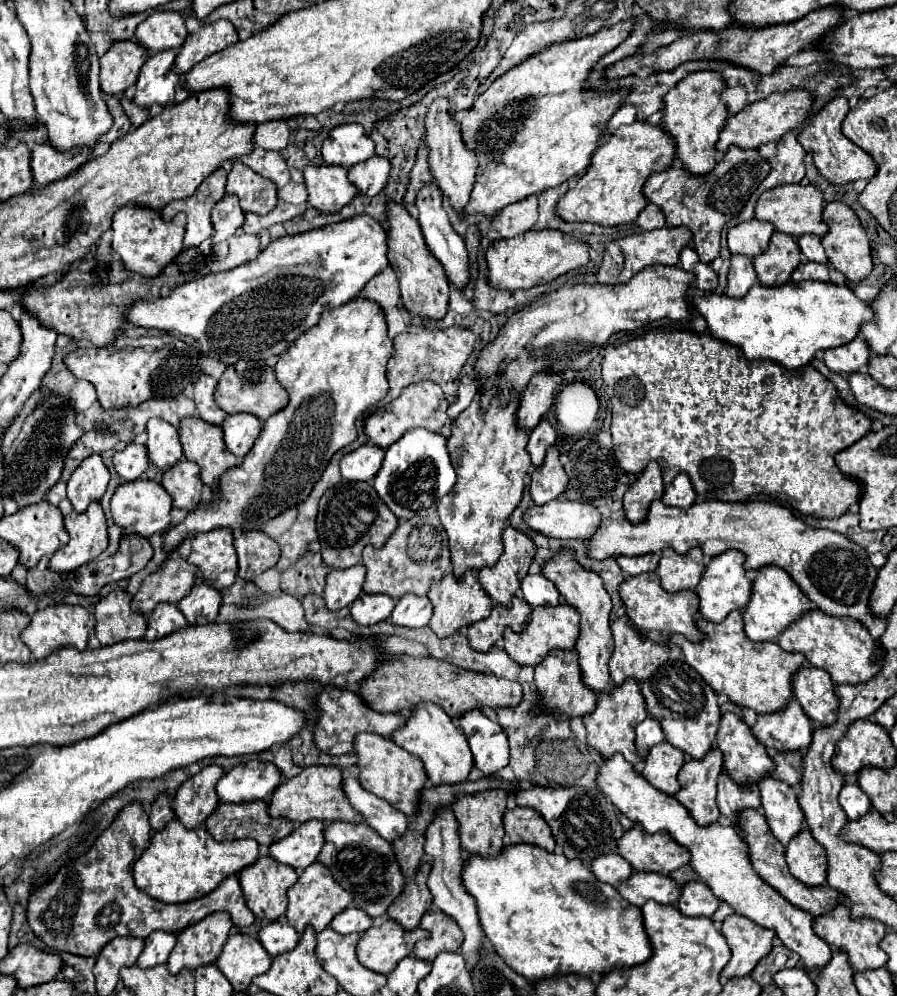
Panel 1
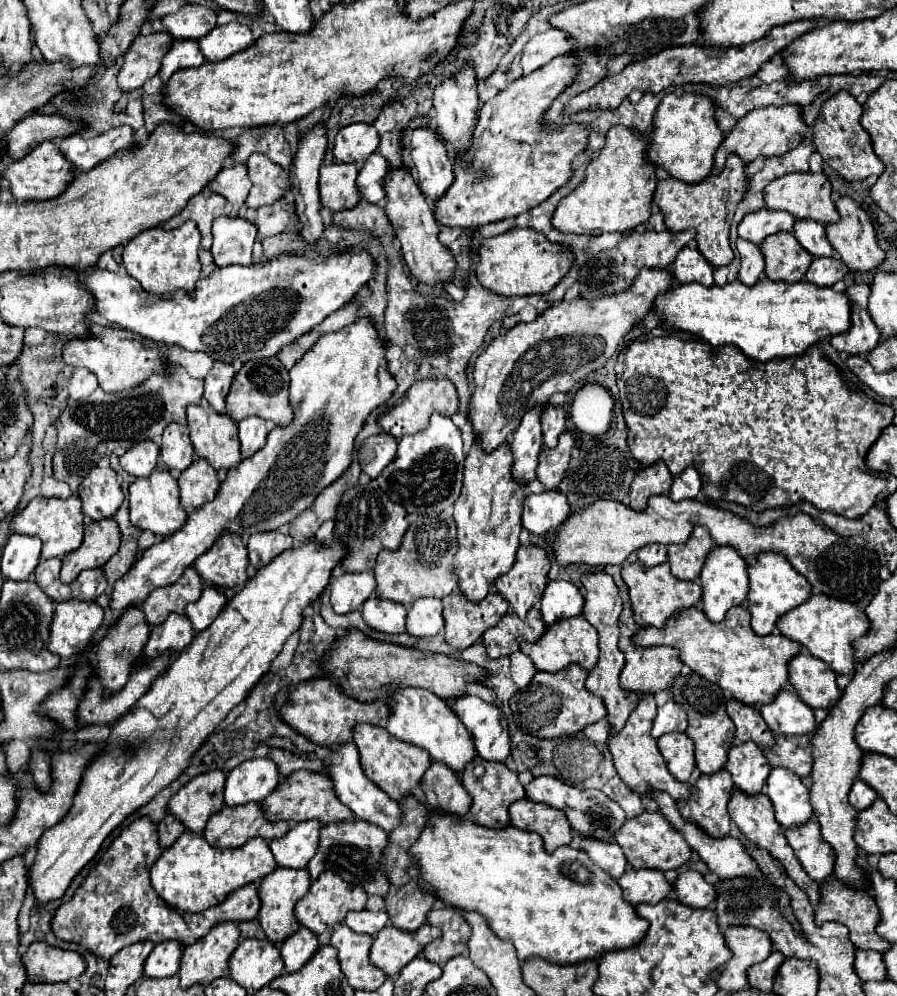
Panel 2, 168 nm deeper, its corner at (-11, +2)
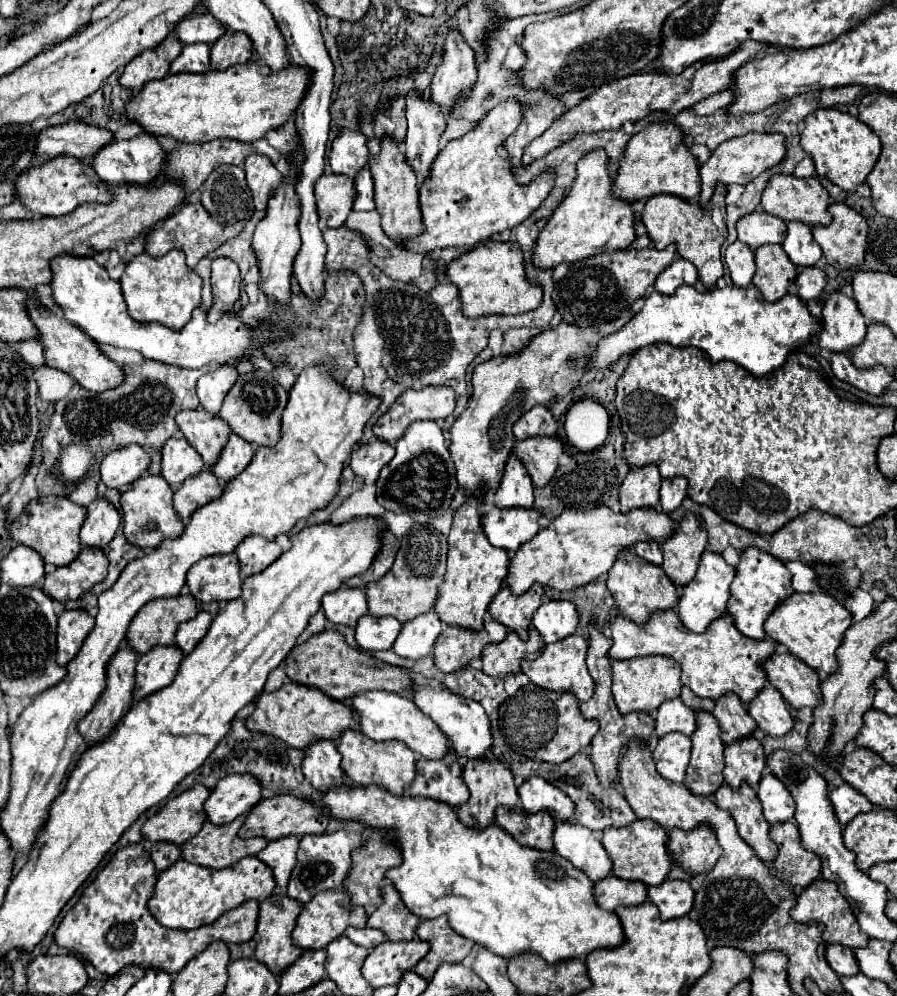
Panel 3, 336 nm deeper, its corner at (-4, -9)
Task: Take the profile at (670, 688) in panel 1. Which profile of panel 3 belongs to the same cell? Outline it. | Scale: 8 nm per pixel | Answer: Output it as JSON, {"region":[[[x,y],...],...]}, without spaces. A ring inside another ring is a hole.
{"region":[[[696,710],[698,714],[698,728],[692,734],[692,758],[686,770],[684,786],[694,796],[710,796],[714,794],[724,778],[724,744],[720,740],[718,724],[712,714]]]}

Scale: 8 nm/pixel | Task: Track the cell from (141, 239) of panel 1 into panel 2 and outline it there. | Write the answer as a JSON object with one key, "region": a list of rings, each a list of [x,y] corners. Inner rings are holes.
{"region":[[[187,221],[177,229],[163,229],[163,227],[151,227],[135,235],[131,241],[123,247],[123,265],[129,271],[131,277],[135,277],[145,291],[155,295],[169,295],[177,289],[185,289],[193,293],[193,285],[199,279],[201,263],[199,263],[199,229],[195,221]]]}

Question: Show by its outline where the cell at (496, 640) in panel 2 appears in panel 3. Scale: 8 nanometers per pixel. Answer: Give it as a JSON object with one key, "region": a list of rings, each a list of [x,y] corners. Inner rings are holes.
{"region":[[[530,628],[528,642],[520,642],[514,632],[506,636],[500,644],[488,644],[482,652],[484,672],[494,678],[506,678],[508,674],[520,674],[520,660],[534,660],[540,652],[540,634]]]}

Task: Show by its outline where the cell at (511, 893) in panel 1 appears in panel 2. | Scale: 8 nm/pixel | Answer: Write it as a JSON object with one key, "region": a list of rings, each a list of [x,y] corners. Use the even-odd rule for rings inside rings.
{"region":[[[433,813],[431,819],[429,819],[429,825],[425,825],[425,829],[421,831],[421,837],[411,847],[411,855],[417,859],[417,863],[421,867],[421,887],[425,887],[425,891],[435,893],[441,901],[449,903],[451,907],[481,913],[489,921],[489,927],[495,931],[495,935],[499,939],[511,941],[515,945],[519,961],[527,961],[531,957],[541,957],[541,959],[545,959],[549,963],[555,963],[555,965],[575,965],[575,963],[581,963],[581,961],[587,961],[587,959],[597,959],[597,957],[601,957],[603,953],[609,953],[609,951],[631,949],[631,947],[635,947],[643,941],[643,937],[647,935],[647,929],[649,929],[649,921],[639,917],[635,907],[623,899],[623,889],[619,887],[619,883],[613,881],[607,873],[603,873],[603,869],[599,869],[589,859],[589,855],[585,851],[579,851],[579,849],[573,849],[573,847],[557,847],[555,851],[547,853],[545,845],[543,845],[543,839],[537,833],[519,831],[515,827],[505,827],[505,829],[497,831],[497,829],[479,827],[471,819],[457,819],[457,817],[451,817],[451,815]]]}

